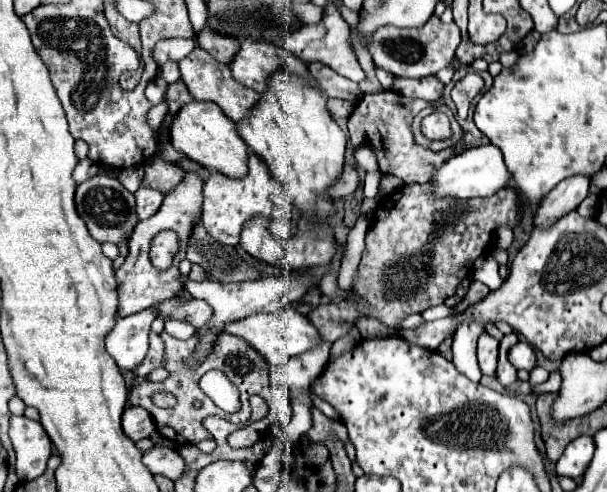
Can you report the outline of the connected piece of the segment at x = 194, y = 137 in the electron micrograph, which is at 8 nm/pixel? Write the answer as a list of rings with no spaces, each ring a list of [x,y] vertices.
[[[189,102],[185,104],[171,124],[171,144],[175,150],[183,152],[189,160],[205,166],[215,168],[233,178],[241,178],[247,174],[247,144],[235,130],[235,122],[223,116],[223,110],[211,102]]]

